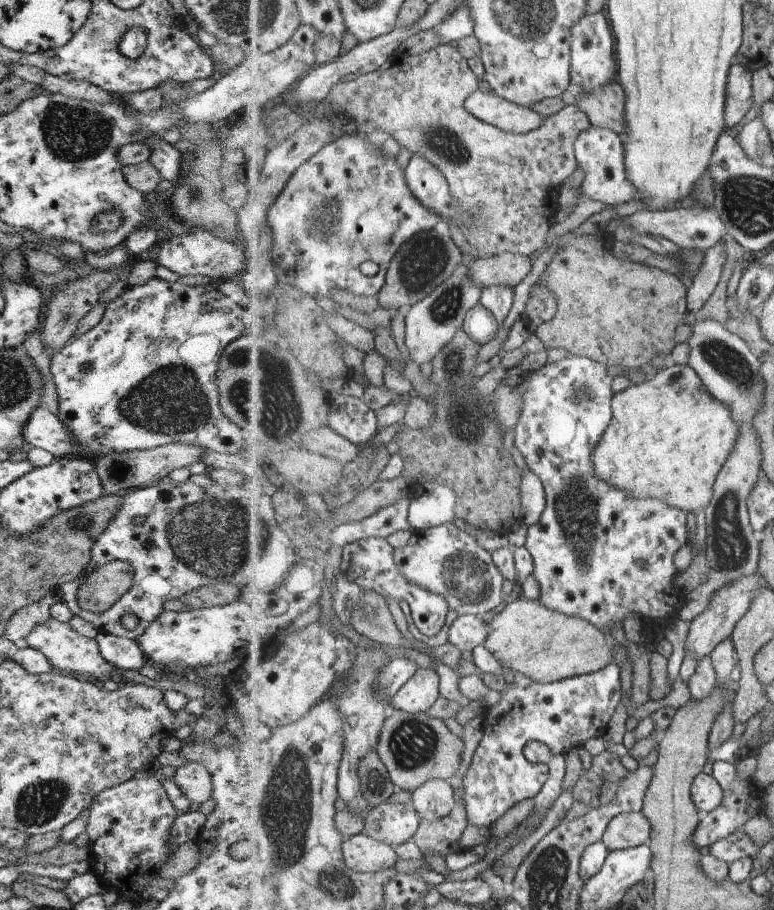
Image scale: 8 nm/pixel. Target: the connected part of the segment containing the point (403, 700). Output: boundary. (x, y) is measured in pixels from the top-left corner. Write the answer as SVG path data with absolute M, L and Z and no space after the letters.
M418 668L391 699L391 710L419 714L429 710L440 696L440 674L432 668Z

